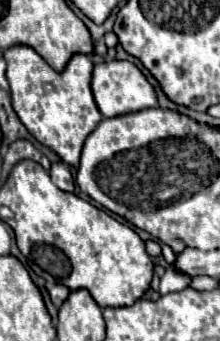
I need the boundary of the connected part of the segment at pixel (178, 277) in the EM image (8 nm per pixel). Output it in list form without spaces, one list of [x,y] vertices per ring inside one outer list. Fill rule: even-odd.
[[[170,264],[160,280],[160,294],[168,294],[168,292],[178,292],[178,290],[184,290],[190,286],[190,276],[180,272],[176,268],[176,264]]]

